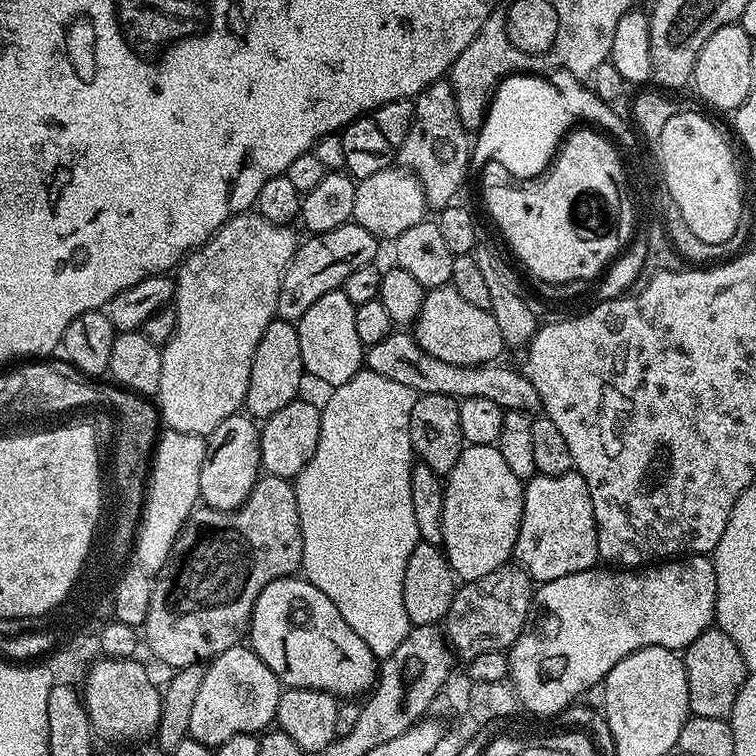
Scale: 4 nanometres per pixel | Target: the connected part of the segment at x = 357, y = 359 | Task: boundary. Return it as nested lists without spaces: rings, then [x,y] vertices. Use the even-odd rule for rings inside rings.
[[[343,290],[322,294],[296,324],[298,343],[302,346],[304,371],[309,377],[327,386],[345,384],[362,371],[366,364],[366,346],[358,342],[358,326],[354,323],[356,305],[346,298]]]

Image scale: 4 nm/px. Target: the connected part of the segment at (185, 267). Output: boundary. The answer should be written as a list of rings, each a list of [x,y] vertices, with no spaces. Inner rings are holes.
[[[255,210],[243,212],[240,216],[230,218],[224,225],[209,238],[205,244],[187,253],[178,271],[175,273],[176,295],[174,307],[176,310],[176,332],[170,338],[170,342],[163,345],[160,357],[162,358],[162,382],[158,393],[158,411],[160,419],[171,431],[182,434],[194,434],[195,436],[209,437],[212,431],[226,418],[237,415],[244,408],[246,398],[246,386],[250,382],[250,362],[254,358],[254,350],[258,350],[258,341],[262,338],[262,330],[266,330],[268,323],[276,316],[276,303],[278,302],[278,290],[282,286],[282,278],[286,266],[291,262],[293,254],[298,247],[298,239],[291,232],[291,227],[281,226],[270,222]]]

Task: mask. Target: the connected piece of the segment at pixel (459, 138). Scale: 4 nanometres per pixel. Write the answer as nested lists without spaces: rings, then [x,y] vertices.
[[[447,79],[434,81],[425,92],[415,97],[415,102],[414,126],[410,126],[406,142],[400,144],[398,160],[407,171],[419,178],[429,209],[439,210],[459,197],[456,195],[468,176],[470,132],[458,114],[458,102],[454,102],[454,90]]]

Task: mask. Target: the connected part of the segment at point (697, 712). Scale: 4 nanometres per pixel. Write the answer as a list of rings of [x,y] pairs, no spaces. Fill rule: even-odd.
[[[718,626],[707,628],[702,634],[698,634],[698,638],[694,638],[694,642],[690,642],[688,648],[683,649],[682,659],[688,683],[689,713],[702,718],[728,720],[734,700],[750,673],[744,656],[738,654],[736,640]]]

